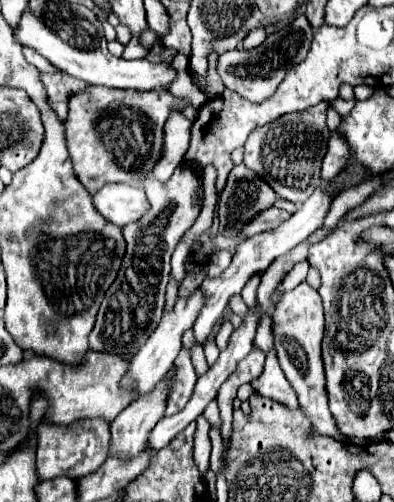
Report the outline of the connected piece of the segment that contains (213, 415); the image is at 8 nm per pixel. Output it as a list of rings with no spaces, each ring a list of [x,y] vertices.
[[[213,400],[213,404],[209,404],[203,412],[203,416],[207,418],[207,422],[211,424],[211,428],[221,428],[221,416],[219,416],[219,408],[217,408],[217,400]]]

